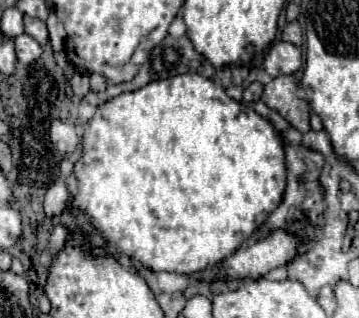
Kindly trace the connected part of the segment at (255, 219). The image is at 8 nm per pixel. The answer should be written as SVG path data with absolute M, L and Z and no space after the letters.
M185 73L177 77L169 77L165 81L151 81L149 85L121 93L103 105L97 107L95 115L89 119L83 139L81 139L81 157L75 164L72 172L77 183L77 193L71 199L73 209L81 209L83 213L91 215L105 241L111 241L121 253L129 255L131 259L137 259L143 267L151 271L169 271L169 273L179 273L179 275L191 275L195 271L203 271L209 267L215 267L221 263L225 257L233 255L239 247L239 243L247 237L253 235L255 229L259 229L269 213L281 203L283 191L285 191L285 151L279 133L273 129L273 125L257 115L251 107L241 105L227 97L225 89L215 85L211 79L199 75L199 73Z

